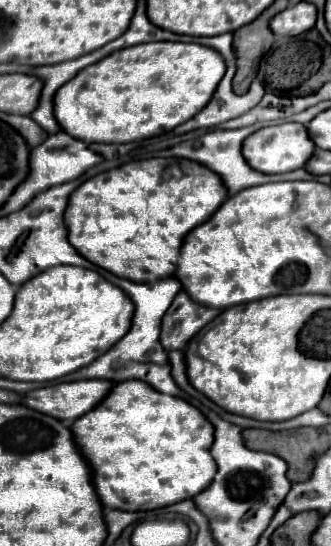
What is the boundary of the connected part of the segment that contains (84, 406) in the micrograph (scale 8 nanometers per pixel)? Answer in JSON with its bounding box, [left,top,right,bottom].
[22,380,112,420]

